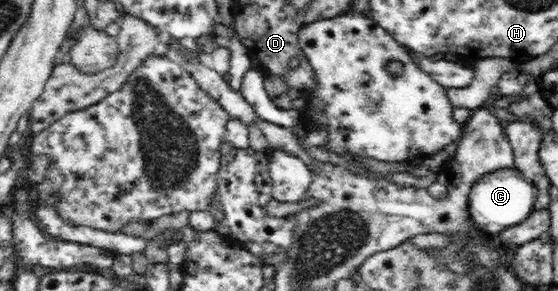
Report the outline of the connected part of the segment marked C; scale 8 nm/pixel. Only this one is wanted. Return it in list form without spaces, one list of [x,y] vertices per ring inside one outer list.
[[[516,168],[495,170],[482,175],[472,185],[468,195],[468,211],[471,212],[479,229],[490,235],[523,223],[534,210],[537,196],[537,186],[527,181],[521,170]]]

